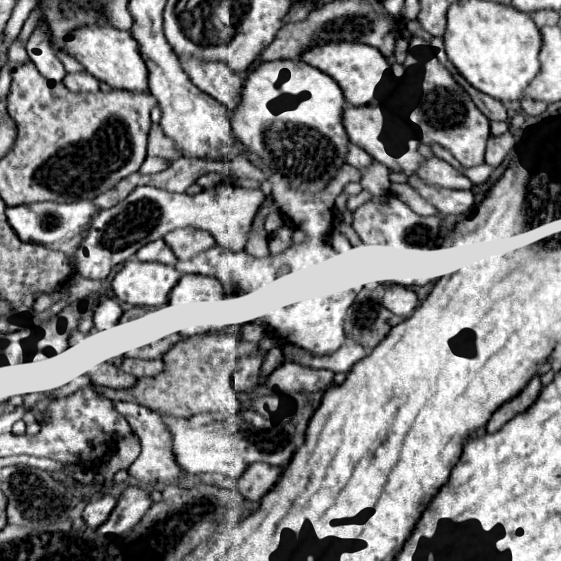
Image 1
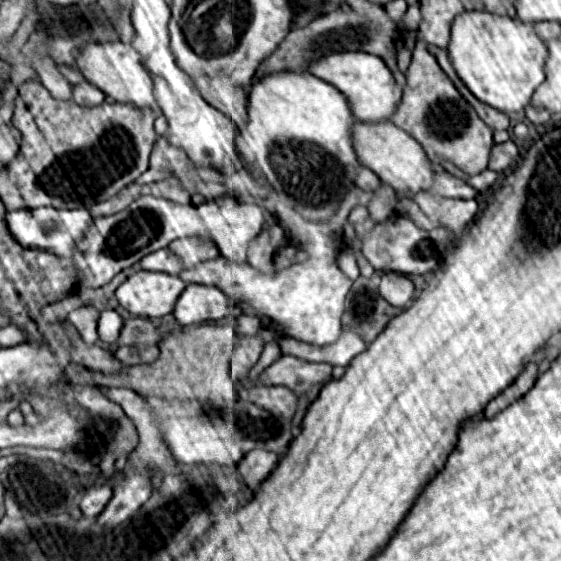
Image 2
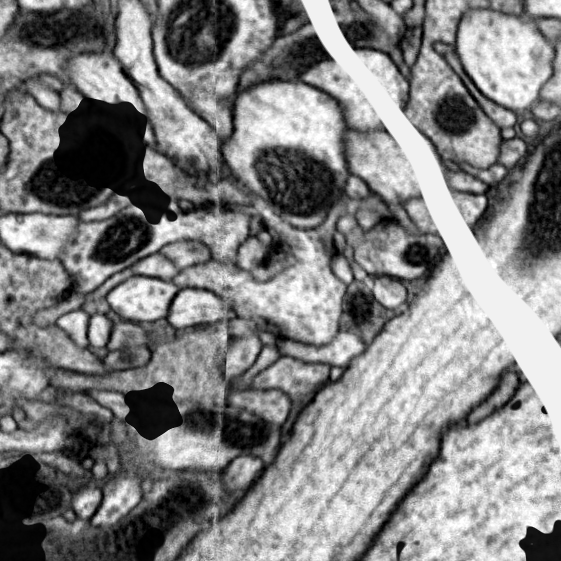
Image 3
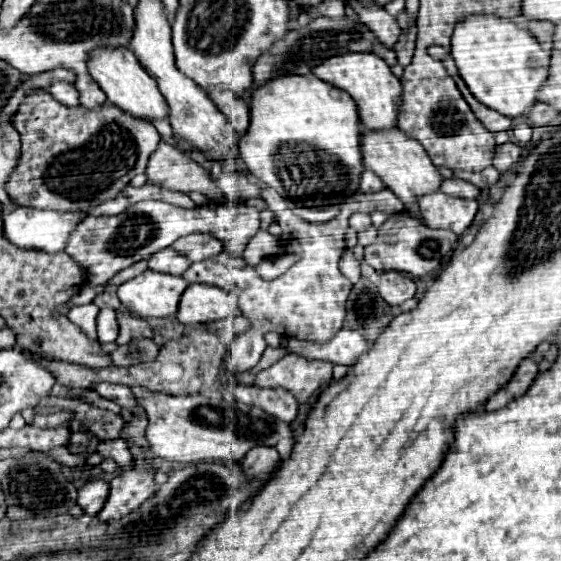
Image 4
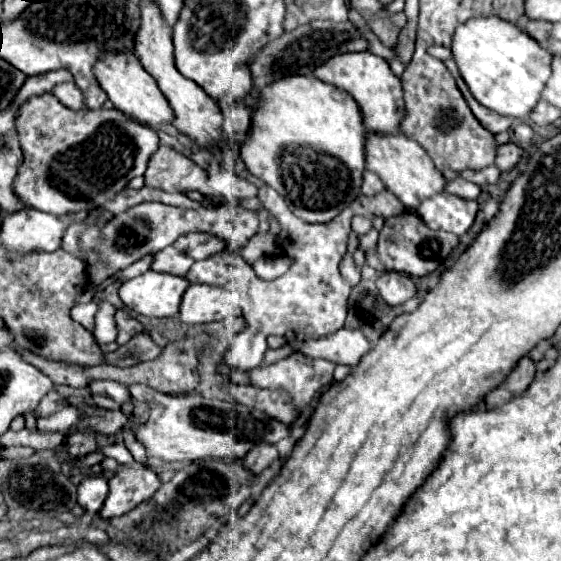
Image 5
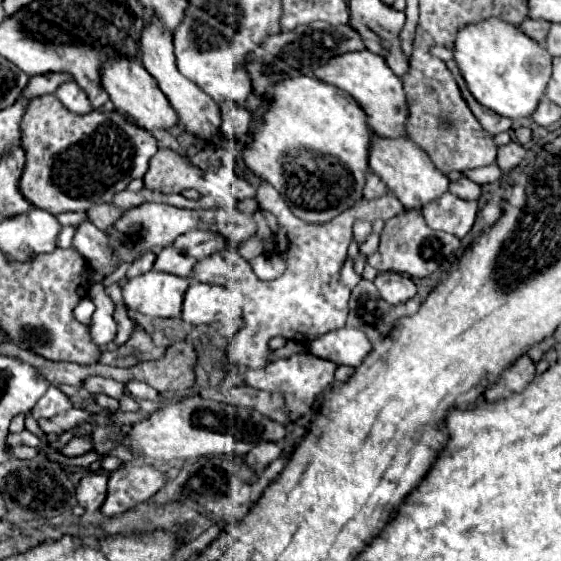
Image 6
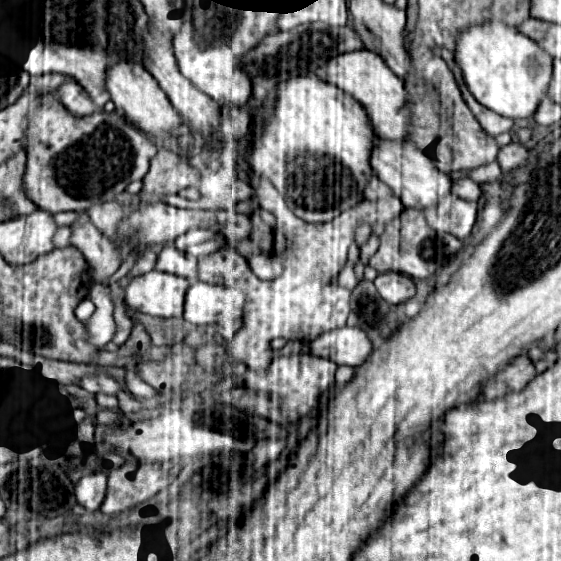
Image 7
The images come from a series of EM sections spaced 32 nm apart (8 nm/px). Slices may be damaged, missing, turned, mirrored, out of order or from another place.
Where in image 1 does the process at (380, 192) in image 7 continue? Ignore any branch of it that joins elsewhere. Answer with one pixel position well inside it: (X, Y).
(358, 158)

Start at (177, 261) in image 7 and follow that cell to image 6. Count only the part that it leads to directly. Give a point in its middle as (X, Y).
(169, 260)

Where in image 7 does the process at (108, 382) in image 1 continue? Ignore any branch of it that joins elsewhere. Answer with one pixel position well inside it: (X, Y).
(34, 307)

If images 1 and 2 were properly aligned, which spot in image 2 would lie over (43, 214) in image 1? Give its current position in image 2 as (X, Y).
(44, 219)

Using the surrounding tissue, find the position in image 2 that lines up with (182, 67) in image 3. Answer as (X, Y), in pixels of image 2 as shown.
(200, 58)

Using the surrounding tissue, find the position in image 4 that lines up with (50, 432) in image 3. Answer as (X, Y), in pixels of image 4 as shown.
(58, 428)

